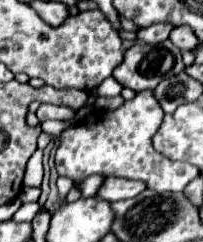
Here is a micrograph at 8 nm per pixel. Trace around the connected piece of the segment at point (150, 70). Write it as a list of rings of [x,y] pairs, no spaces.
[[[164,40],[156,46],[134,44],[112,76],[122,86],[140,92],[146,88],[156,88],[164,78],[180,74],[184,68],[180,48],[174,48],[170,40]]]

